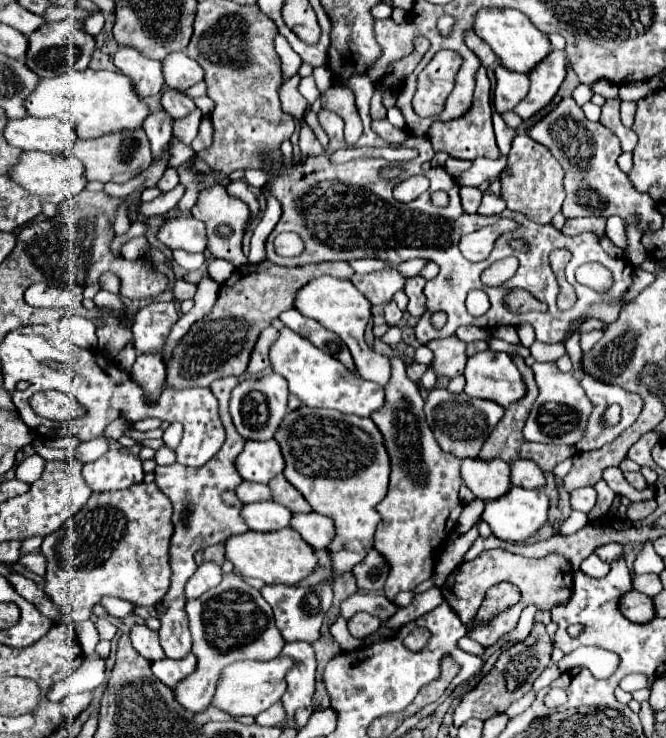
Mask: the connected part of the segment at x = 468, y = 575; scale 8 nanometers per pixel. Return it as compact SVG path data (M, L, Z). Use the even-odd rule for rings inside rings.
M501 549L483 551L473 561L461 563L447 577L447 583L441 587L445 601L451 605L451 609L457 613L461 623L467 627L467 637L475 639L483 647L497 643L503 633L511 631L517 625L517 619L519 619L523 607L533 603L533 605L537 605L537 609L551 609L559 603L567 603L571 597L571 589L573 589L573 569L563 555L549 553L541 559L527 559L527 557L521 557L521 555L515 555L509 551L501 551ZM501 581L517 585L521 589L521 601L517 605L509 607L507 611L495 615L491 621L477 621L475 615L485 597L485 591Z

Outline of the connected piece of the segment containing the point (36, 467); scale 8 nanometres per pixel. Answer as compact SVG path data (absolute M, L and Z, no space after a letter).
M33 455L33 457L27 457L23 463L17 465L17 479L25 481L27 485L37 481L41 477L41 471L45 467L45 459L39 457L39 455Z

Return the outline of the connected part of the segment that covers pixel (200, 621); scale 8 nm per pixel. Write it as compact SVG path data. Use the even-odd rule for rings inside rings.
M235 573L223 575L223 581L209 589L199 599L191 599L185 605L185 611L189 615L189 627L193 635L193 653L197 657L197 671L175 687L175 699L177 703L191 711L201 713L209 707L211 697L215 693L215 683L219 677L219 671L233 661L269 661L279 655L283 647L283 637L275 627L273 611L269 603L263 599L263 595L249 587L243 579L239 579Z

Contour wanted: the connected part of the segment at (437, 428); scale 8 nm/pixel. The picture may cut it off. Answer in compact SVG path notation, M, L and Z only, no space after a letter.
M433 389L425 401L425 415L427 415L427 423L431 427L431 431L435 433L437 443L447 451L453 453L459 459L465 457L477 457L485 439L489 437L489 433L493 431L493 427L497 425L497 421L501 419L501 407L497 407L497 403L489 403L483 399L473 399L467 397L465 393L453 395L445 389Z

